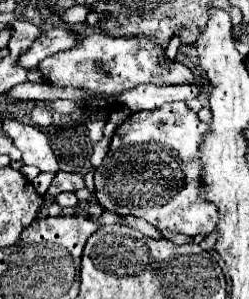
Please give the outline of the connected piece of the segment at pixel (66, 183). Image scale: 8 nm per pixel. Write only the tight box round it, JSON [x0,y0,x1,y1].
[39,172,85,216]

